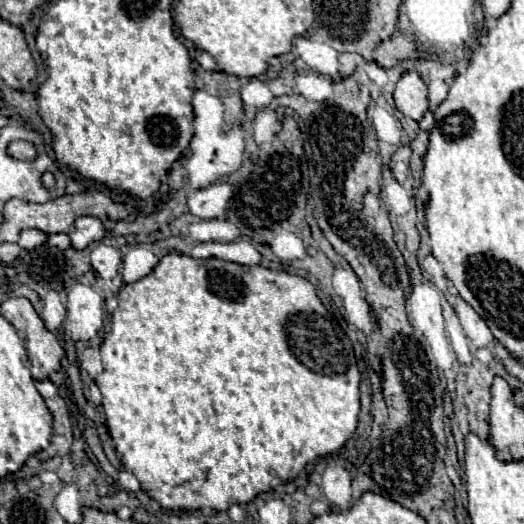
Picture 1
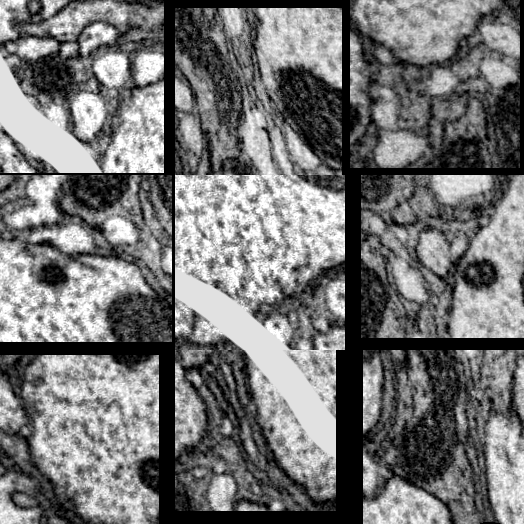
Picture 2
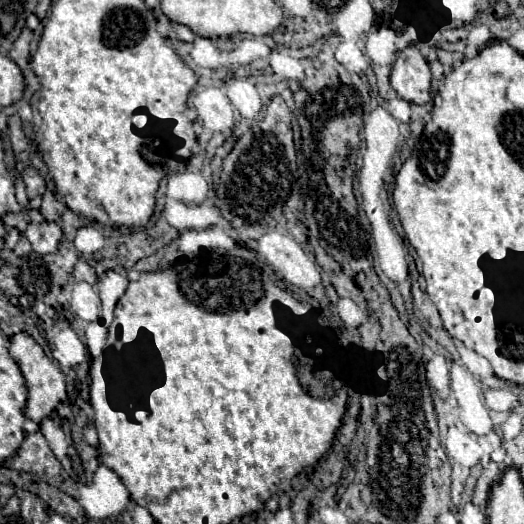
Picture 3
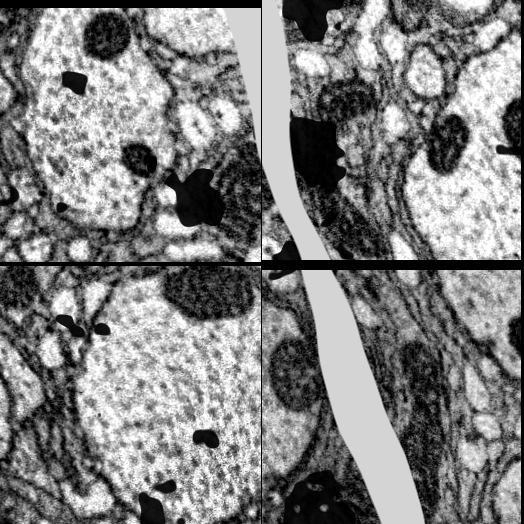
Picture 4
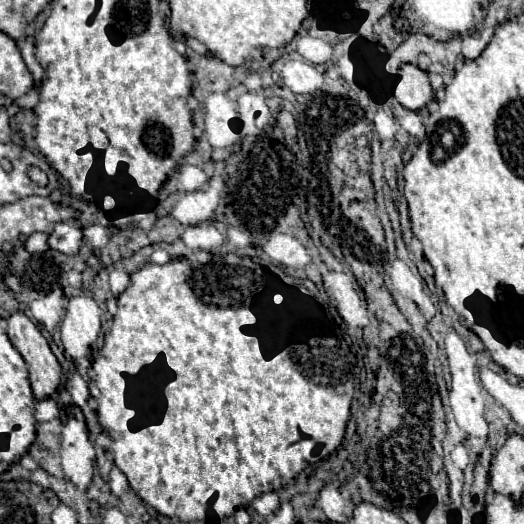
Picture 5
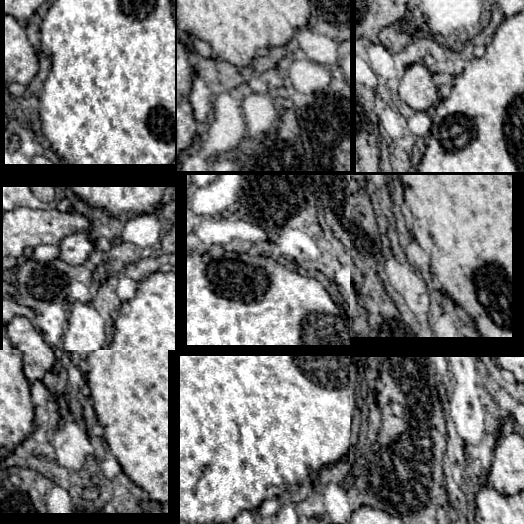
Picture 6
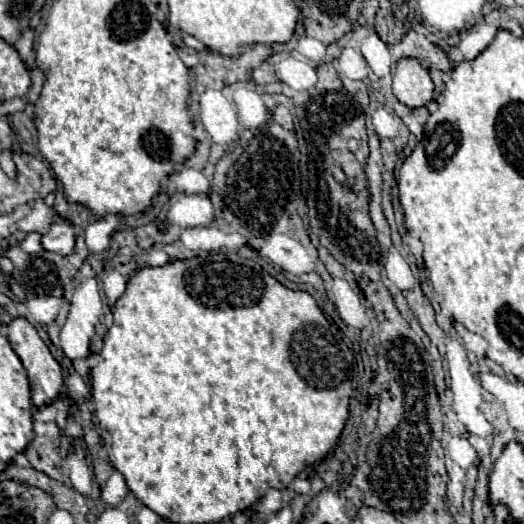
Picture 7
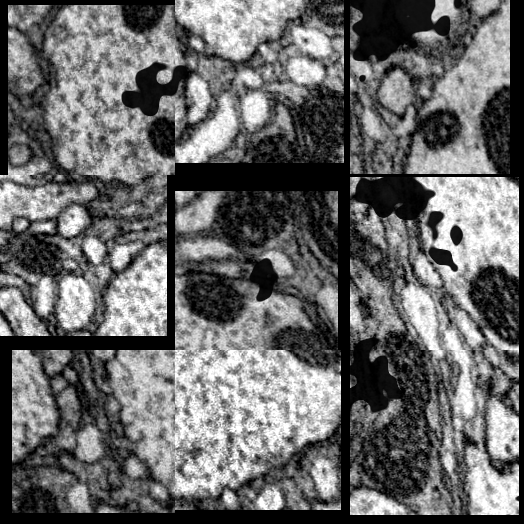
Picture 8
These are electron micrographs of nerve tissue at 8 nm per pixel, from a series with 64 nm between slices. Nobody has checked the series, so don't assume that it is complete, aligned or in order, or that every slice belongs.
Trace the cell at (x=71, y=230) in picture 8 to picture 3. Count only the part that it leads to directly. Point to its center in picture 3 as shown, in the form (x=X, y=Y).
(x=45, y=237)

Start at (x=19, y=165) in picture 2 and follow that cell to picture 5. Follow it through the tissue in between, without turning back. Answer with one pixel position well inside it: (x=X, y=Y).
(x=45, y=371)

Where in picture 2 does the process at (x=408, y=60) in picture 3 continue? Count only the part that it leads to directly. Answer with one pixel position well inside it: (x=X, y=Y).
(x=433, y=251)

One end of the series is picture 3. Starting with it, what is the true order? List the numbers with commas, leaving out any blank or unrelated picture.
3, 4, 7, 5, 6, 8, 1, 2

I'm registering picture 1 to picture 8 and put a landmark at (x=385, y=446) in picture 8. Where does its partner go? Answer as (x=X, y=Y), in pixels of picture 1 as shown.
(x=390, y=455)

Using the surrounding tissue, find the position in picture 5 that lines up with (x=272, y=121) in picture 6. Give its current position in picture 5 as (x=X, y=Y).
(x=270, y=125)

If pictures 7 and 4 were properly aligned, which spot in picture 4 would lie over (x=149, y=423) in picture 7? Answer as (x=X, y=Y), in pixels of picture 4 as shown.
(x=137, y=429)

